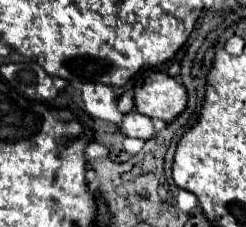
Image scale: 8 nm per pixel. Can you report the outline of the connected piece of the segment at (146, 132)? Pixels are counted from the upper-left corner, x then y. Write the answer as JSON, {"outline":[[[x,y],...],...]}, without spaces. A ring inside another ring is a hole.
{"outline":[[[132,110],[130,114],[124,116],[124,120],[120,124],[120,130],[126,136],[142,138],[142,140],[150,140],[156,134],[156,128],[152,124],[152,118],[150,116],[144,116],[144,114],[136,112],[136,110]]]}

